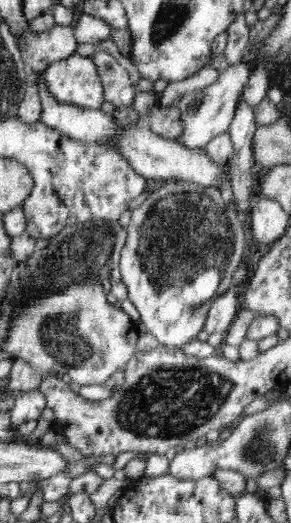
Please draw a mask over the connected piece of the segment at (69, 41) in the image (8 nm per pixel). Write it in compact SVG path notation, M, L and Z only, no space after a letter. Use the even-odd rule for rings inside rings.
M73 26L56 27L44 35L37 35L31 29L23 42L17 42L22 60L33 72L44 72L53 63L77 54L77 41Z

